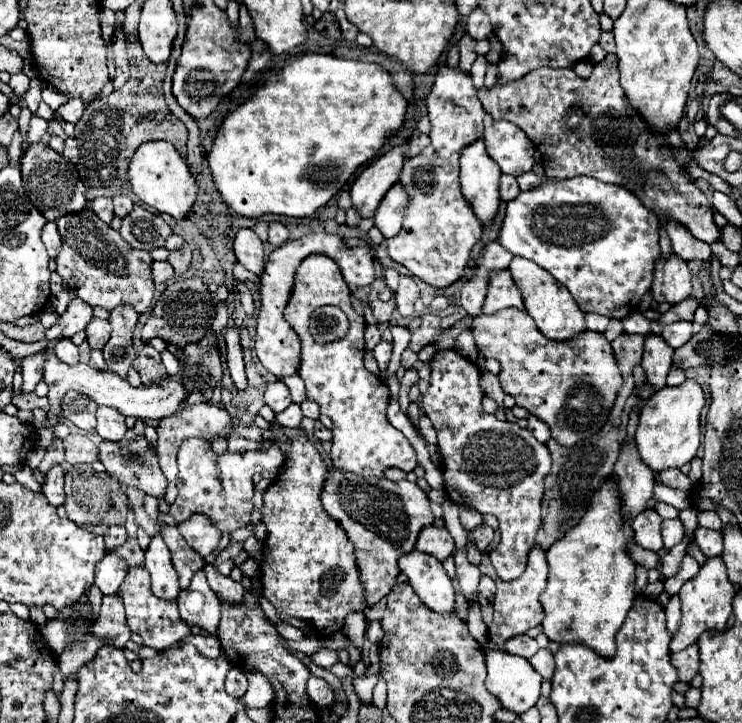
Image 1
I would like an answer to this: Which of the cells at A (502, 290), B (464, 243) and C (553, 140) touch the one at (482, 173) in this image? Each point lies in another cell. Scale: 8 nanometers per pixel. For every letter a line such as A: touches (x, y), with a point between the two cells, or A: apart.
A: apart
B: touches (460, 188)
C: apart

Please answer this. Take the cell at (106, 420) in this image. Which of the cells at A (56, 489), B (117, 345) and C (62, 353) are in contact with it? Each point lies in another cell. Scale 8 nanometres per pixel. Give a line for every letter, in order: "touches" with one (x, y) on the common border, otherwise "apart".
A: apart
B: apart
C: apart

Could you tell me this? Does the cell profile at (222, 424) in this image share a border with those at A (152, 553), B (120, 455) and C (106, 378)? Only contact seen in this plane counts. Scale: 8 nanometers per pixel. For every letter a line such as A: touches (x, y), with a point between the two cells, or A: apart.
A: apart
B: touches (161, 471)
C: touches (173, 413)

